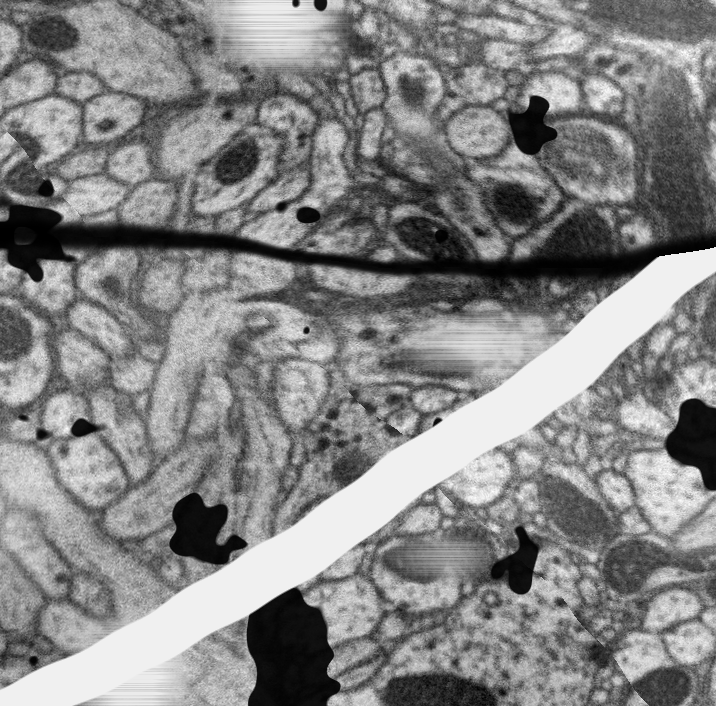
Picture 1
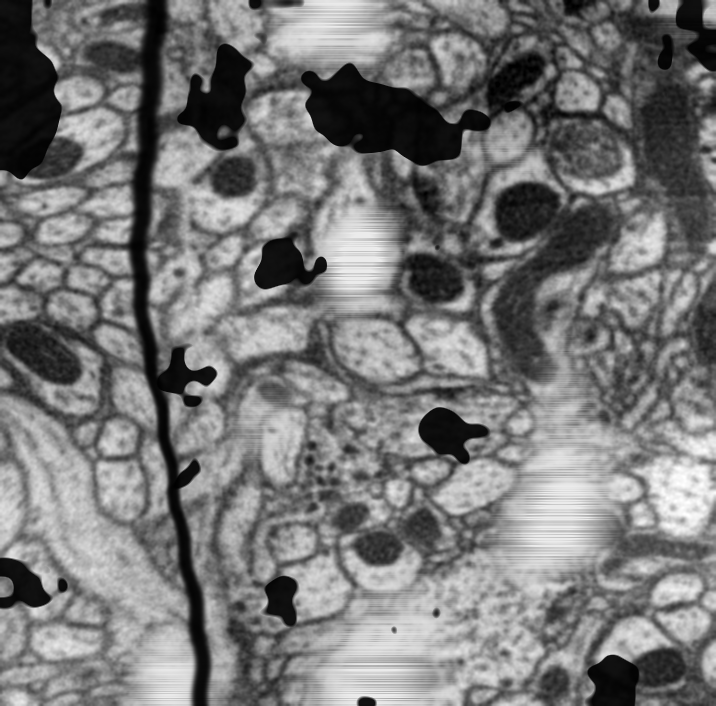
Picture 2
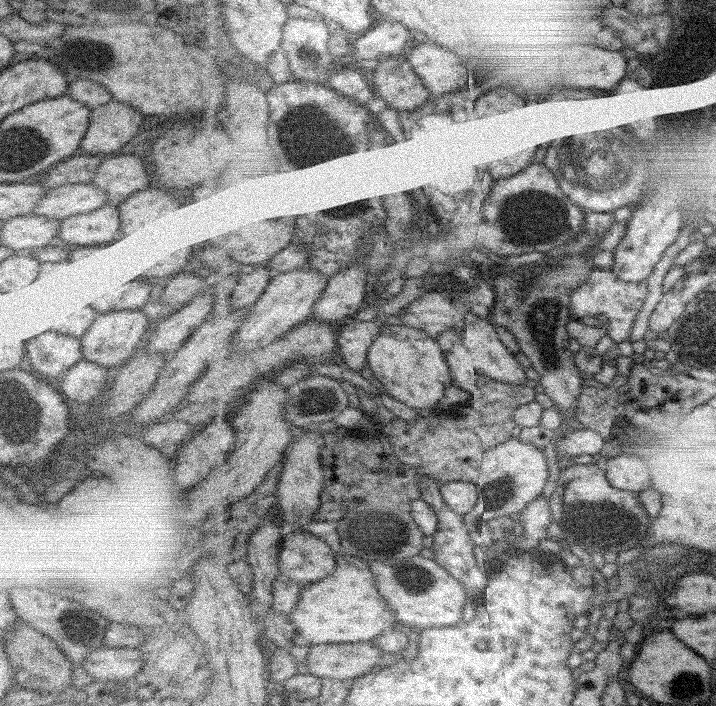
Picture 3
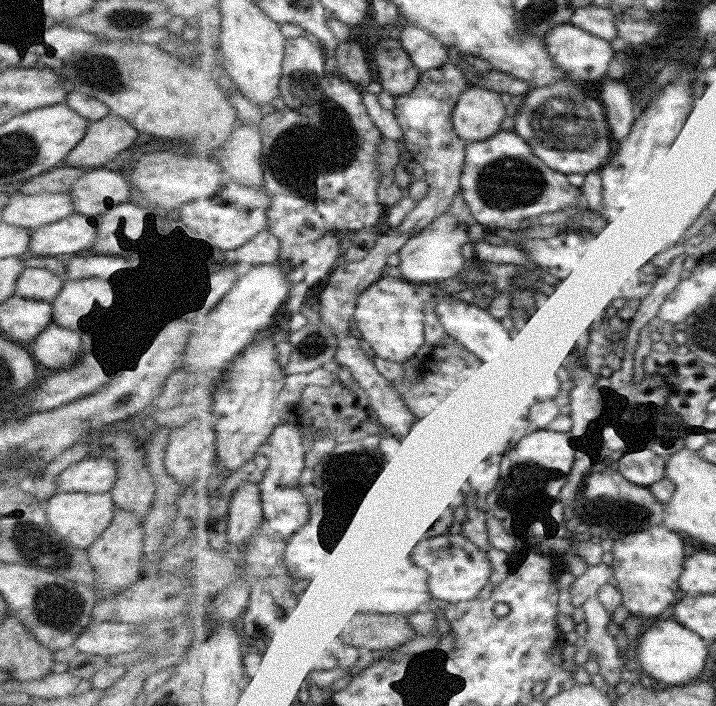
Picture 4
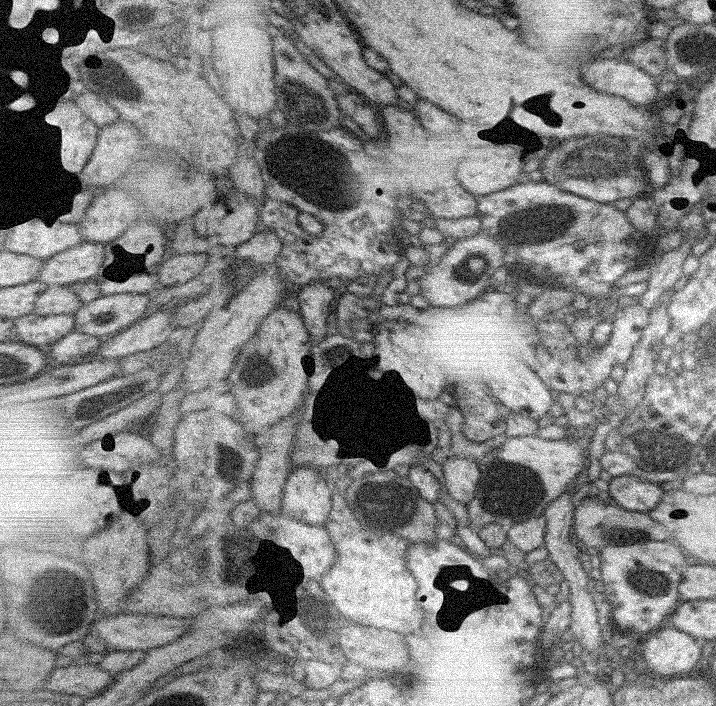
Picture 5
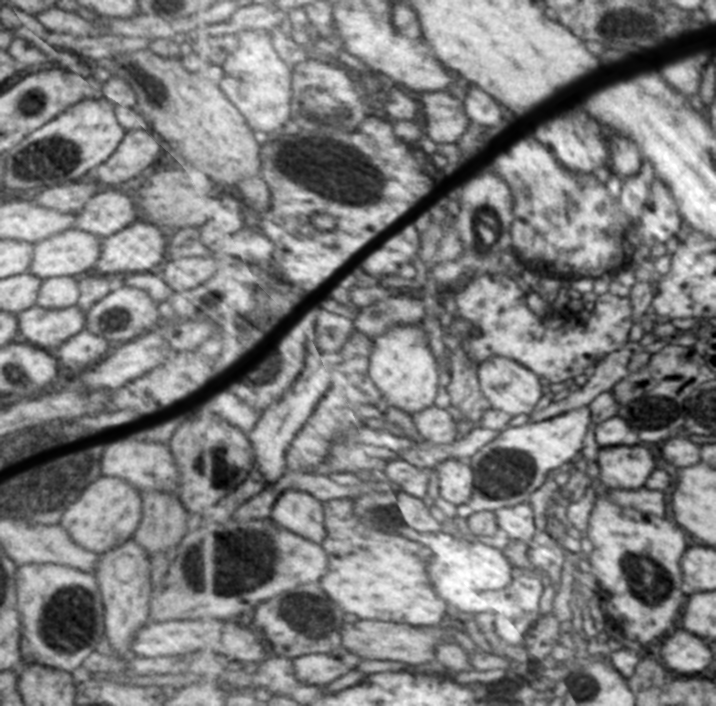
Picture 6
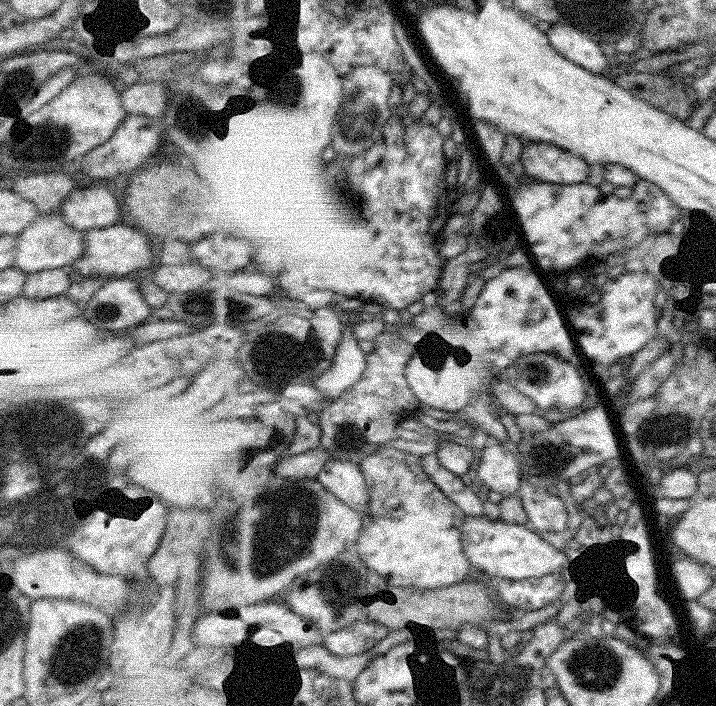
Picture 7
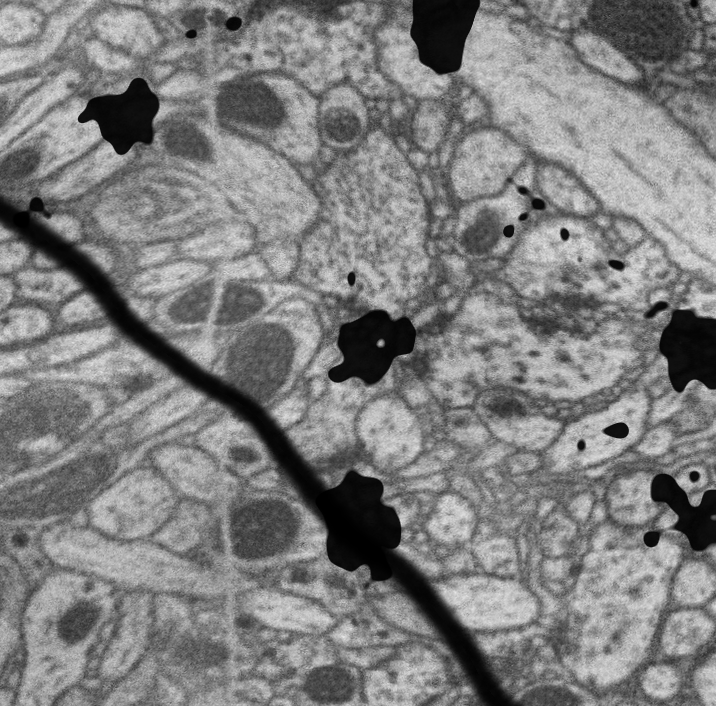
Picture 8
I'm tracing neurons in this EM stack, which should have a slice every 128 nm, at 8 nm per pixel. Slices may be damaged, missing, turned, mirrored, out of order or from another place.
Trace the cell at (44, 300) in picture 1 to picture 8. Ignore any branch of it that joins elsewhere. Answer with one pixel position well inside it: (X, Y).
(52, 288)

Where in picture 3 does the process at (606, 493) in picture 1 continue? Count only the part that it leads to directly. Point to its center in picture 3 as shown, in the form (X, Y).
(631, 474)

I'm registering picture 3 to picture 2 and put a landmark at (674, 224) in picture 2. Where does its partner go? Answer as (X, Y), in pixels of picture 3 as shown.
(672, 243)

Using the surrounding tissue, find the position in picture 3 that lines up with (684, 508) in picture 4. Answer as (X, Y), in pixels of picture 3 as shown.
(681, 519)

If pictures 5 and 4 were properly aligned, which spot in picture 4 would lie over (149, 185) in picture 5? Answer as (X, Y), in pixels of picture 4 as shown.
(140, 175)

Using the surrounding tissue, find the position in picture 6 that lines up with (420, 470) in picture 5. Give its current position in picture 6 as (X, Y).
(403, 468)

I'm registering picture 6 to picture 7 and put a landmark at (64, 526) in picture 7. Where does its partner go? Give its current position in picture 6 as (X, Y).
(59, 507)

